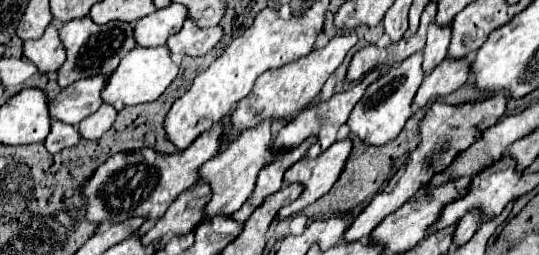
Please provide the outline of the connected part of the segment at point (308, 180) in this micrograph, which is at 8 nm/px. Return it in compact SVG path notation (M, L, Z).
M344 138L344 140L334 142L320 156L316 156L316 158L304 156L300 162L290 166L284 174L284 184L302 182L302 184L306 184L306 190L300 194L298 200L284 206L278 212L276 220L284 220L290 214L300 212L302 208L314 204L320 196L324 196L338 180L338 174L342 174L342 168L346 164L350 152L352 152L352 140Z

